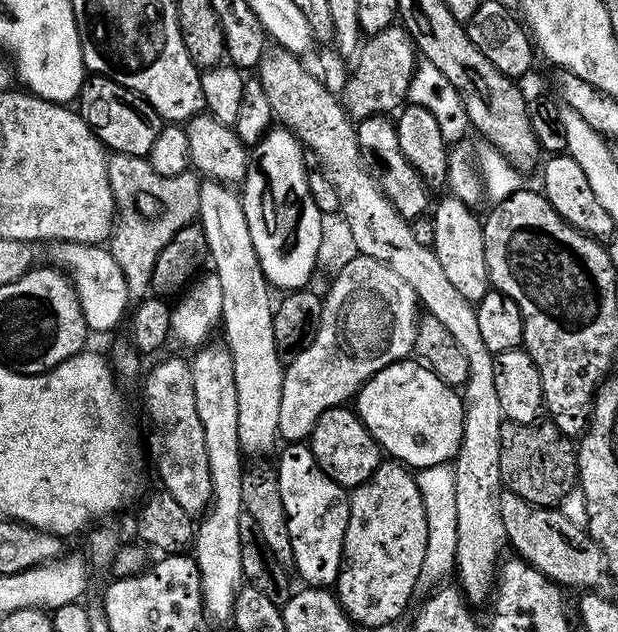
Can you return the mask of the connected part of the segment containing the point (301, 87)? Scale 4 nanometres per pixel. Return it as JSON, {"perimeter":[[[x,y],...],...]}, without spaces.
{"perimeter":[[[272,48],[265,53],[263,60],[261,60],[258,67],[258,77],[262,88],[266,88],[266,100],[270,100],[270,108],[274,115],[275,121],[279,123],[281,127],[287,128],[300,139],[301,143],[309,151],[312,150],[316,153],[316,158],[318,161],[319,169],[324,171],[325,176],[330,180],[330,184],[334,184],[334,192],[338,192],[338,200],[340,201],[339,213],[344,214],[344,222],[348,225],[348,234],[352,237],[352,242],[356,245],[355,253],[357,255],[363,256],[365,258],[373,258],[378,260],[382,264],[386,264],[390,268],[394,268],[394,272],[398,272],[398,276],[402,276],[402,280],[406,280],[406,284],[410,284],[410,288],[414,288],[416,297],[418,299],[419,305],[423,307],[427,314],[434,316],[434,320],[438,320],[441,324],[446,324],[446,329],[450,331],[450,336],[454,336],[454,340],[458,340],[458,348],[462,348],[462,352],[466,356],[468,361],[468,380],[464,383],[462,387],[462,397],[464,399],[464,427],[462,428],[462,444],[460,445],[460,451],[456,453],[454,459],[454,465],[452,466],[452,471],[454,472],[454,505],[456,507],[458,515],[458,548],[456,549],[456,569],[454,571],[455,577],[460,577],[460,582],[458,581],[459,589],[462,591],[465,599],[469,603],[477,604],[476,602],[487,603],[489,599],[493,597],[494,587],[496,584],[496,576],[498,573],[498,567],[501,565],[502,557],[500,558],[500,553],[506,550],[508,546],[508,537],[506,536],[506,527],[502,524],[502,512],[498,512],[498,487],[501,485],[500,481],[500,423],[505,421],[504,413],[502,412],[502,404],[498,404],[498,392],[494,389],[494,356],[486,348],[486,343],[482,341],[482,332],[478,328],[478,316],[476,315],[476,308],[473,302],[466,300],[466,296],[462,296],[462,292],[458,292],[458,288],[454,288],[454,284],[450,284],[450,280],[446,276],[446,271],[443,270],[442,264],[438,264],[438,256],[435,250],[430,246],[423,246],[418,244],[418,240],[414,237],[414,232],[412,231],[412,223],[407,218],[403,218],[401,214],[394,208],[394,204],[387,196],[380,191],[380,185],[372,178],[372,173],[367,170],[364,166],[364,161],[360,155],[360,149],[358,148],[358,136],[356,135],[356,127],[354,125],[353,119],[348,117],[348,111],[344,109],[344,103],[339,97],[336,98],[327,90],[328,86],[323,82],[315,79],[314,76],[310,76],[309,73],[302,68],[299,57],[292,54],[289,51],[283,50],[281,48]]]}

